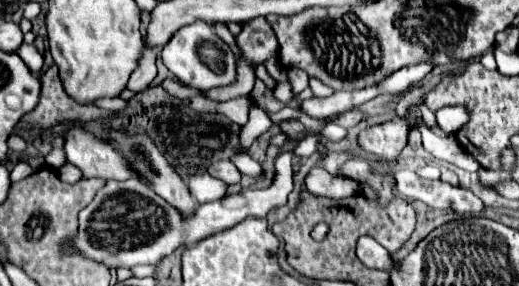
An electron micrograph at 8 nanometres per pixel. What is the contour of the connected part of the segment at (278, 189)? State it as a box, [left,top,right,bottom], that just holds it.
[74,153,290,267]

